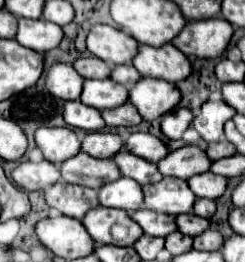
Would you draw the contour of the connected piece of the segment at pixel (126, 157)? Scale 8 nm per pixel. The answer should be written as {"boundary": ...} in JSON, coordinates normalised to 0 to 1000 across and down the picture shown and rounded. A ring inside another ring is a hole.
{"boundary":[[[490,573],[457,611],[490,641],[498,672],[522,672],[522,679],[555,687],[563,702],[645,695],[661,679],[661,664],[637,649],[637,626],[620,626],[571,595],[547,595],[522,573]]]}

